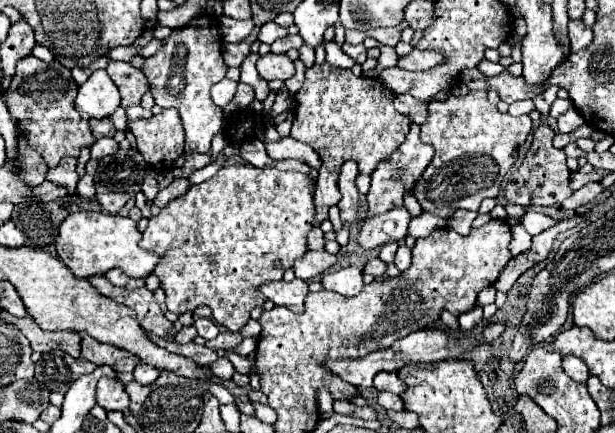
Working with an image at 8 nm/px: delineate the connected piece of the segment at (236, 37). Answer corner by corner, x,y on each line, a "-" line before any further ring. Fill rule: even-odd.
229,16
221,18
221,36
227,42
241,42
253,32
253,20
233,20

